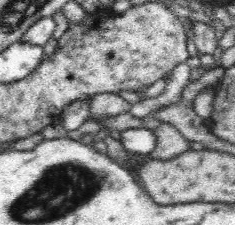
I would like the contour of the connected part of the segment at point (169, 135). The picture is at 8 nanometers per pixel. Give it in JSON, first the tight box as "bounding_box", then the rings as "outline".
{"bounding_box":[149,123,190,161],"outline":[[[161,123],[153,132],[157,136],[157,143],[155,150],[149,154],[151,159],[169,161],[190,150],[190,141],[173,124]]]}

